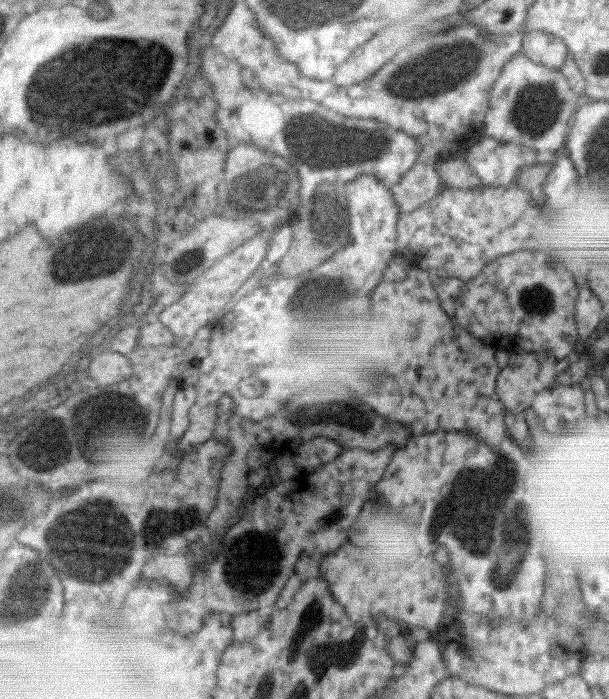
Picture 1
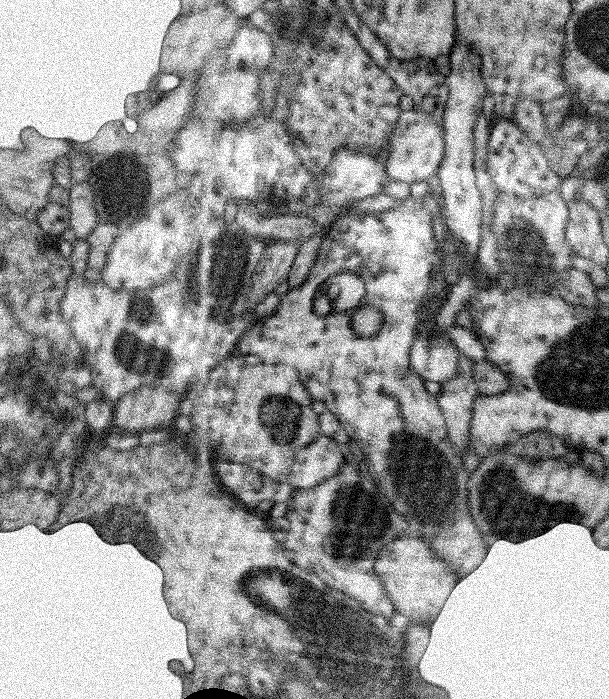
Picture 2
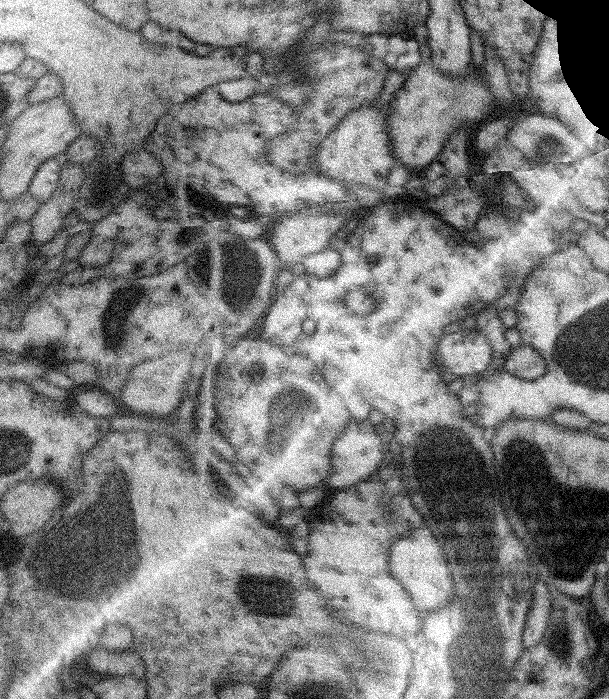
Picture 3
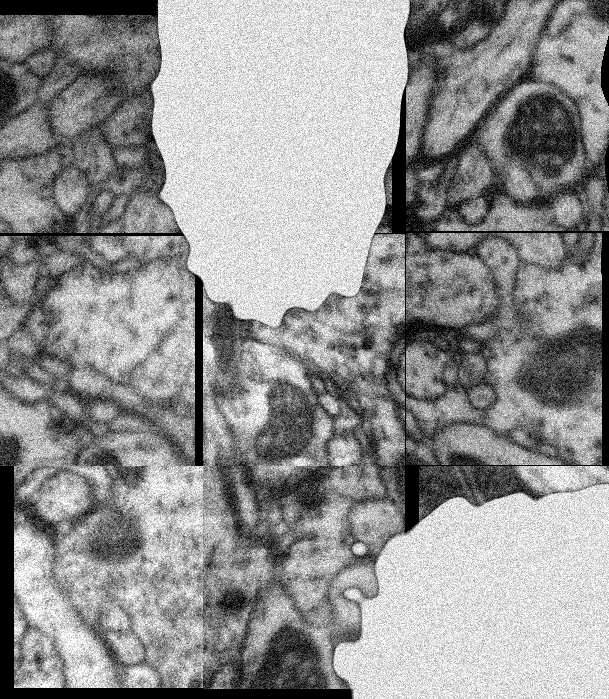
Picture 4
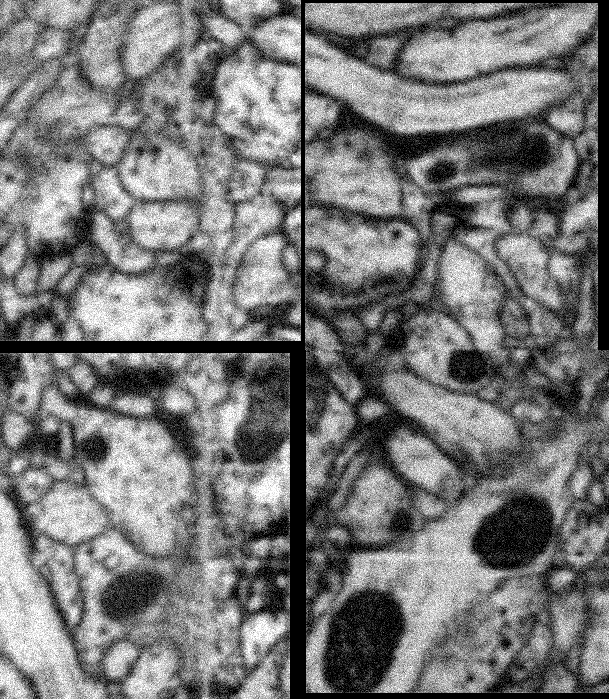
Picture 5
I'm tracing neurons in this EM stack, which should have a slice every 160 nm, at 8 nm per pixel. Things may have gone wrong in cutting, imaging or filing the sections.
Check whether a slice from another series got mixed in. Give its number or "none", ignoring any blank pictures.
1

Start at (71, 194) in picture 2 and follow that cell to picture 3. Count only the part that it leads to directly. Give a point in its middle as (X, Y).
(47, 218)

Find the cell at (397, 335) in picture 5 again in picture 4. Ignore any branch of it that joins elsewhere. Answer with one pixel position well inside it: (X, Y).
(422, 371)

